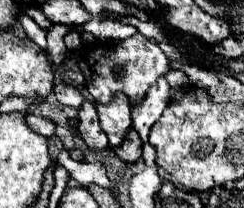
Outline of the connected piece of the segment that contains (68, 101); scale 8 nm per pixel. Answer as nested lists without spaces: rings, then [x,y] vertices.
[[[54,78],[54,94],[56,94],[58,102],[62,102],[64,106],[70,106],[74,110],[80,110],[82,104],[84,104],[84,96],[76,88],[60,84],[58,78]]]

